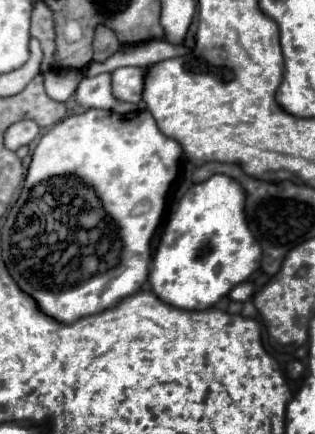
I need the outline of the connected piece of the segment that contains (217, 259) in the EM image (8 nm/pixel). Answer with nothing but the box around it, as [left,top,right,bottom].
[148,175,262,309]

